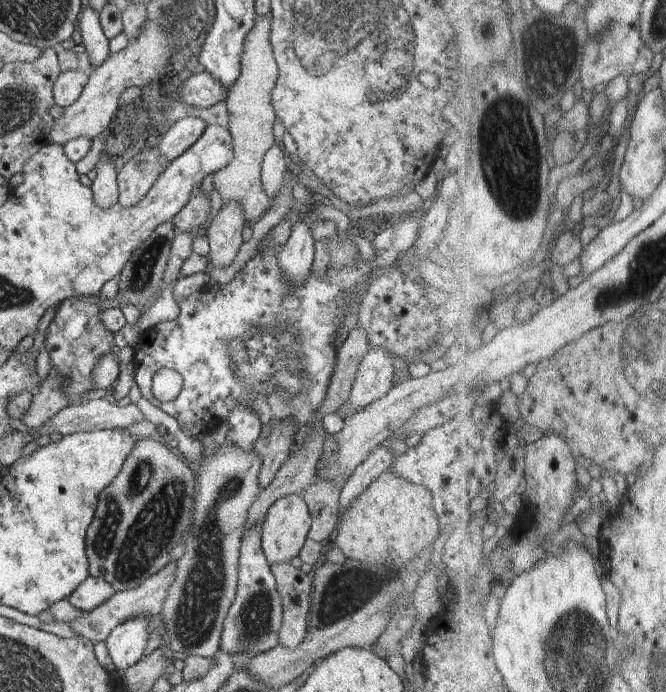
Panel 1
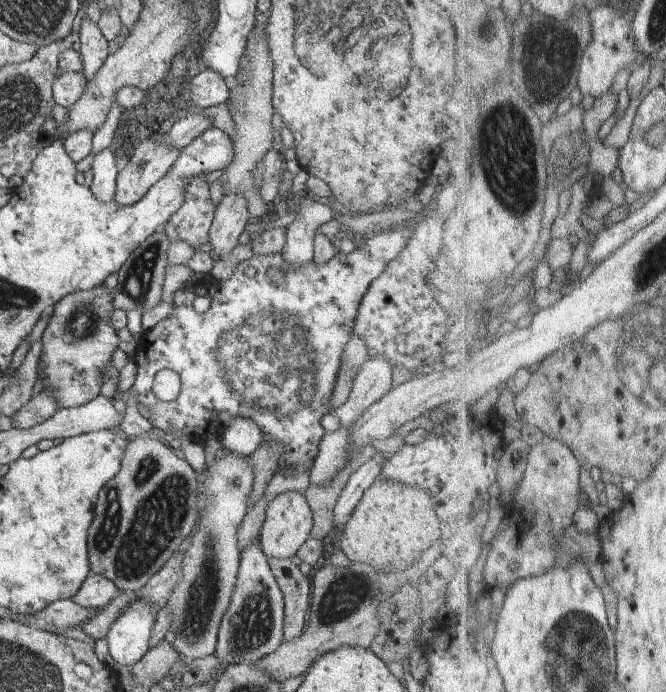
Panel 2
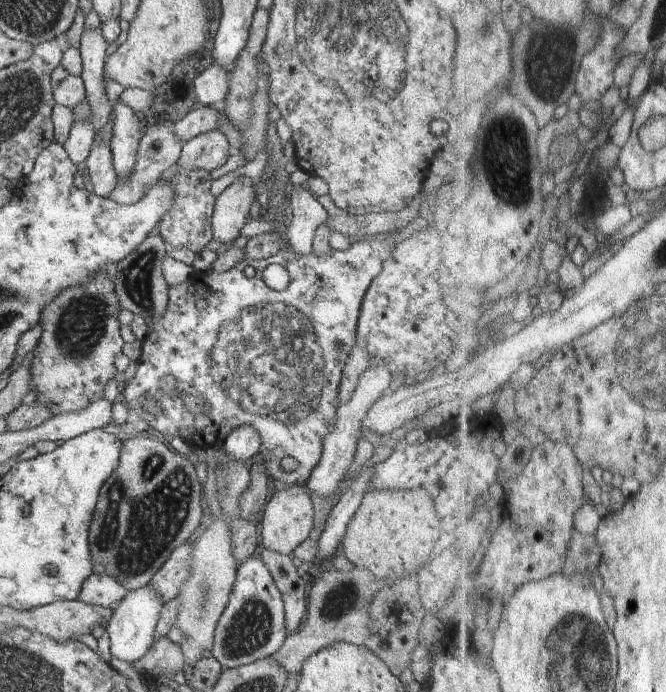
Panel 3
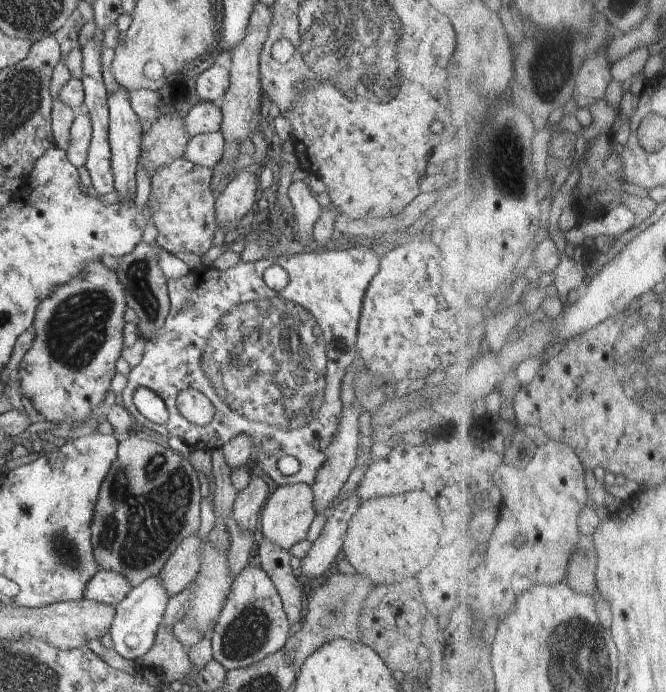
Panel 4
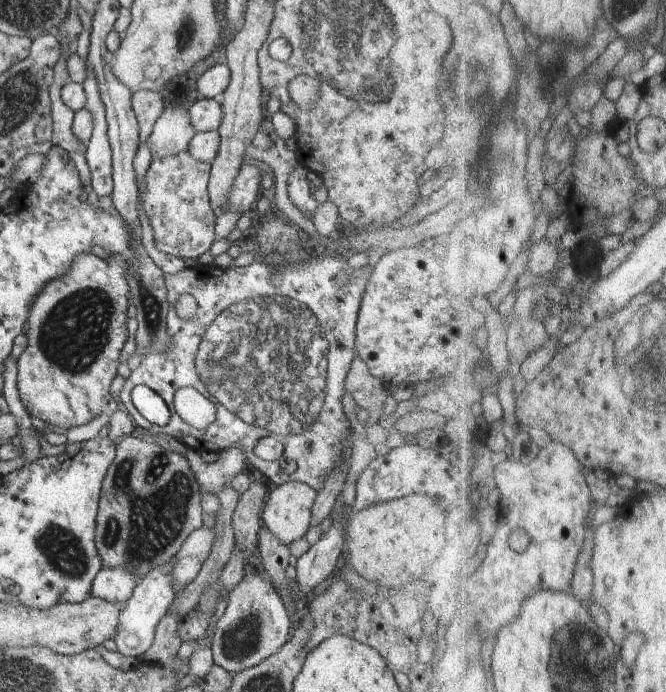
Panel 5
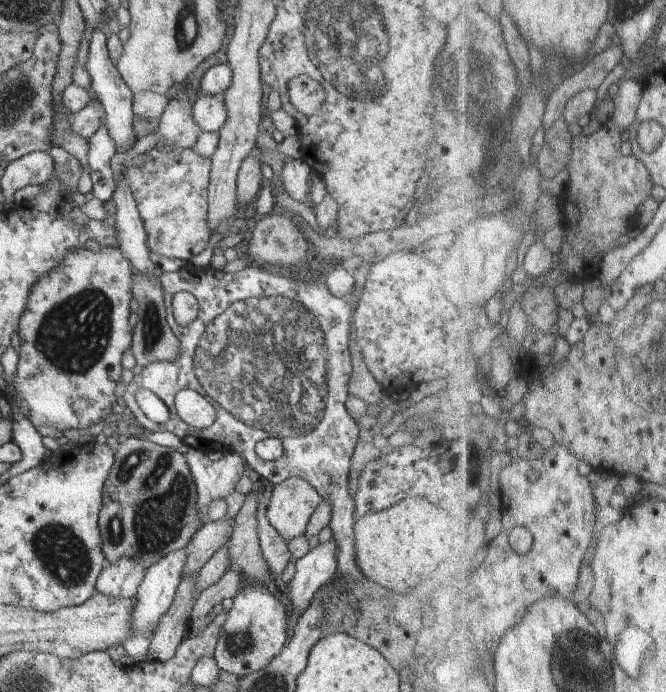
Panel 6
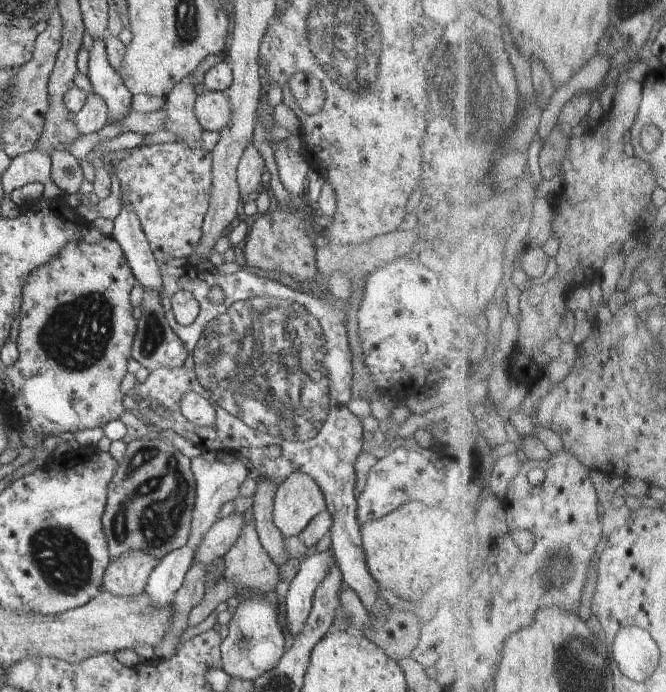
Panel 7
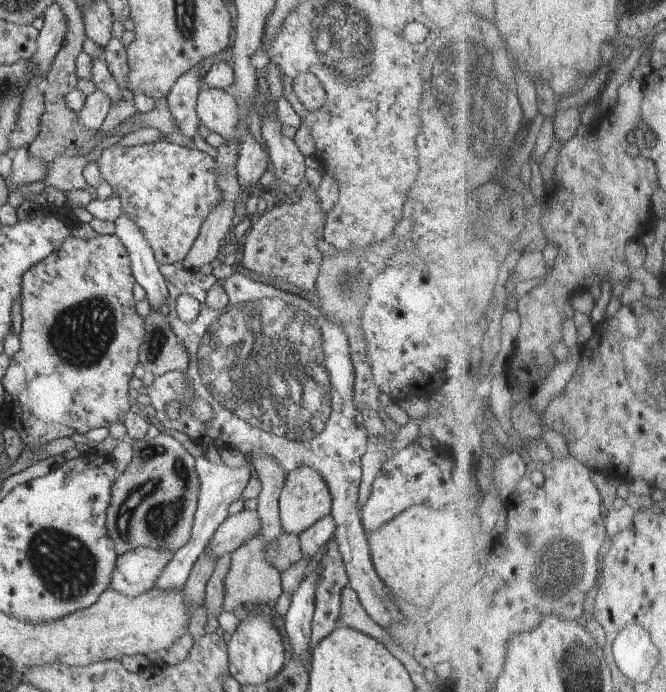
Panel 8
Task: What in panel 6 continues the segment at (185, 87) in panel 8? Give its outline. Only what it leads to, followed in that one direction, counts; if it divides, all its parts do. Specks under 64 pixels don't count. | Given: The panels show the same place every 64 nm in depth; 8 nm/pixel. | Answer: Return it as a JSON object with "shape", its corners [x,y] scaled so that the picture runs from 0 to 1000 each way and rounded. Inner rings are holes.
{"shape":[[[267,130],[263,142],[251,146],[246,162],[239,169],[234,192],[243,198],[236,211],[290,214],[302,192],[299,179],[290,172],[288,147],[279,132]]]}

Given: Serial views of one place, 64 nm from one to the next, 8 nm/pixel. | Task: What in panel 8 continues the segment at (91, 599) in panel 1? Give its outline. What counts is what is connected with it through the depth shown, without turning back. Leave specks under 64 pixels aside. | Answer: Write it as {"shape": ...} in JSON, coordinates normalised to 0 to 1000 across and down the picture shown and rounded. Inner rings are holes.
{"shape":[[[210,790],[179,801],[165,851],[186,861],[206,863],[233,850],[245,821],[258,809],[257,795]]]}

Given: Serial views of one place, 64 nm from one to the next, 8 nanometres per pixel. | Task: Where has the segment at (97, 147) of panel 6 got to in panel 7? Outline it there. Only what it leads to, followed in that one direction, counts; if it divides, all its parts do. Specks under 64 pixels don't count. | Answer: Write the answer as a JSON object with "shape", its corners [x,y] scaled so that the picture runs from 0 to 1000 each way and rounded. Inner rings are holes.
{"shape":[[[192,189],[171,201],[159,202],[152,207],[144,208],[150,211],[150,225],[138,233],[143,241],[144,257],[138,263],[140,277],[147,282],[147,286],[156,289],[165,283],[165,257],[164,249],[155,240],[155,225],[159,221],[170,221],[176,217],[189,217],[209,212],[215,205],[219,195],[206,191]]]}

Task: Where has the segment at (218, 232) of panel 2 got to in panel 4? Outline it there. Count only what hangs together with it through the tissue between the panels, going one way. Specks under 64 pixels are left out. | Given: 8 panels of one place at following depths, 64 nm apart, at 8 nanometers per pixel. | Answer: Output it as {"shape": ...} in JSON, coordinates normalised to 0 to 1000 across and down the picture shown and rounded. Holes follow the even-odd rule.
{"shape":[[[369,247],[356,251],[338,269],[330,283],[323,289],[326,324],[341,329],[339,341],[345,348],[353,342],[354,328],[362,315],[374,303],[384,301],[384,272],[387,272],[386,250]]]}

